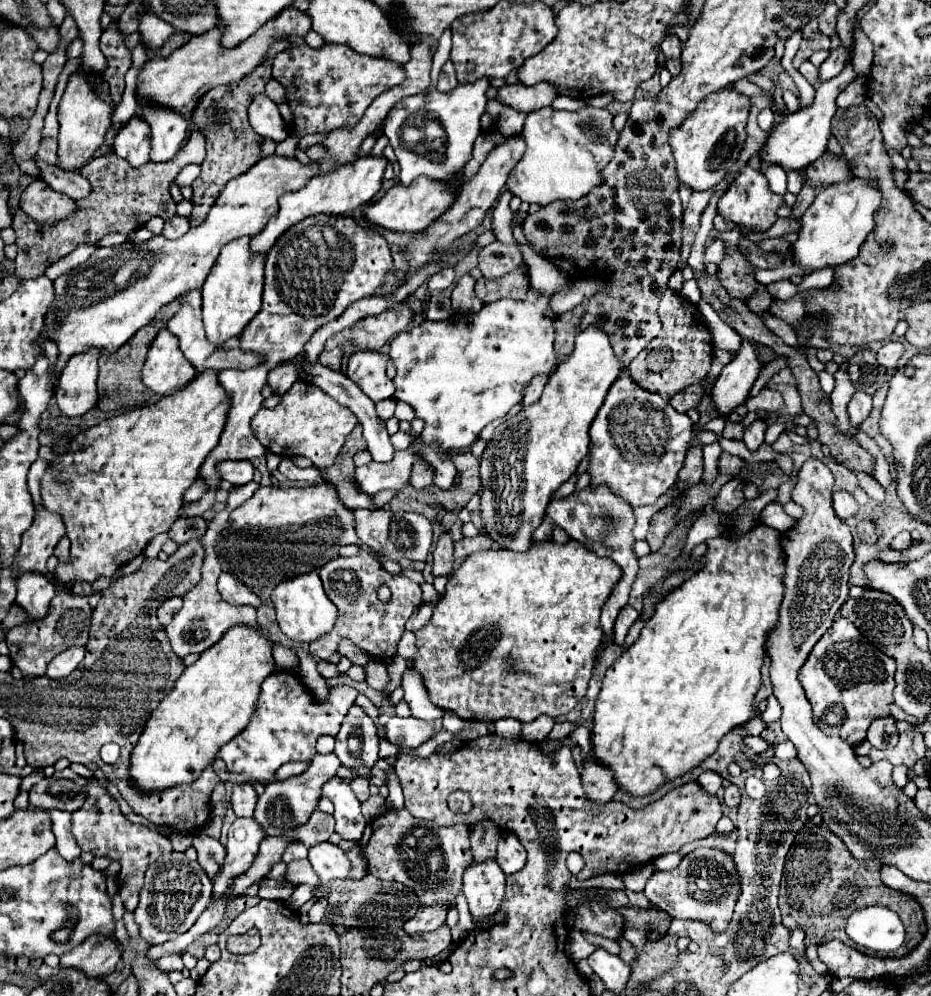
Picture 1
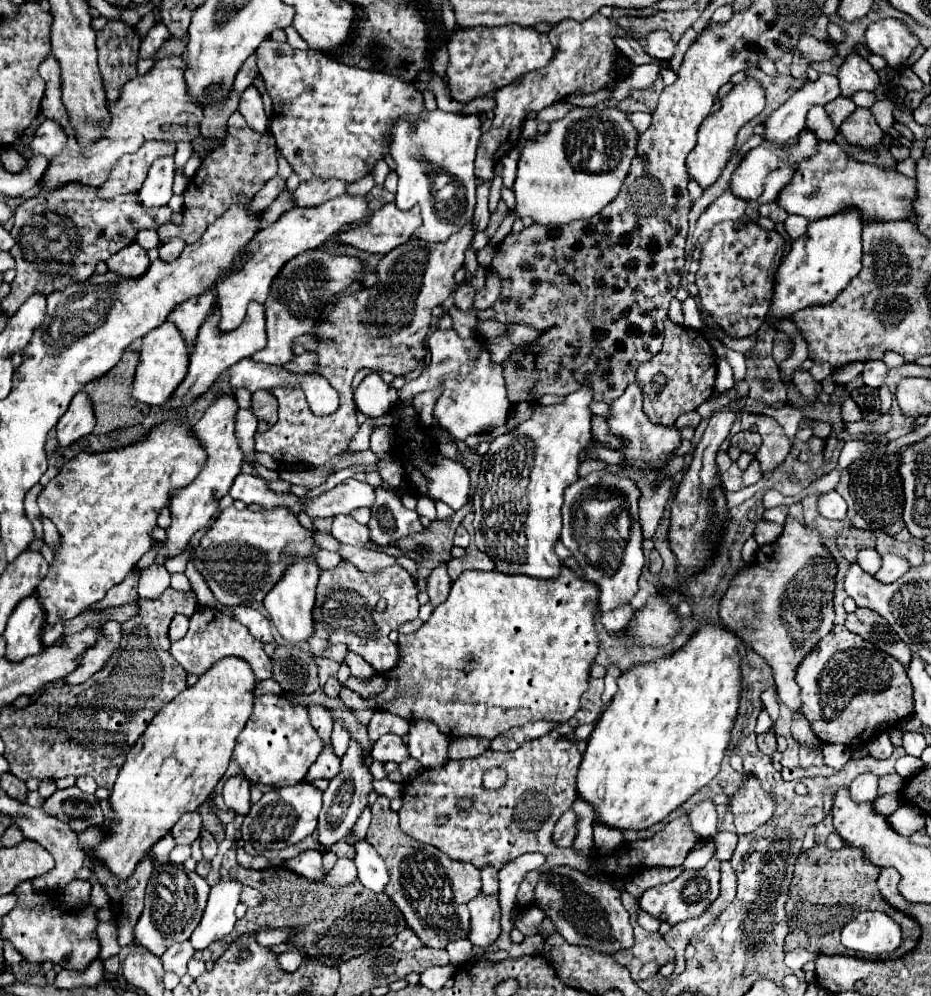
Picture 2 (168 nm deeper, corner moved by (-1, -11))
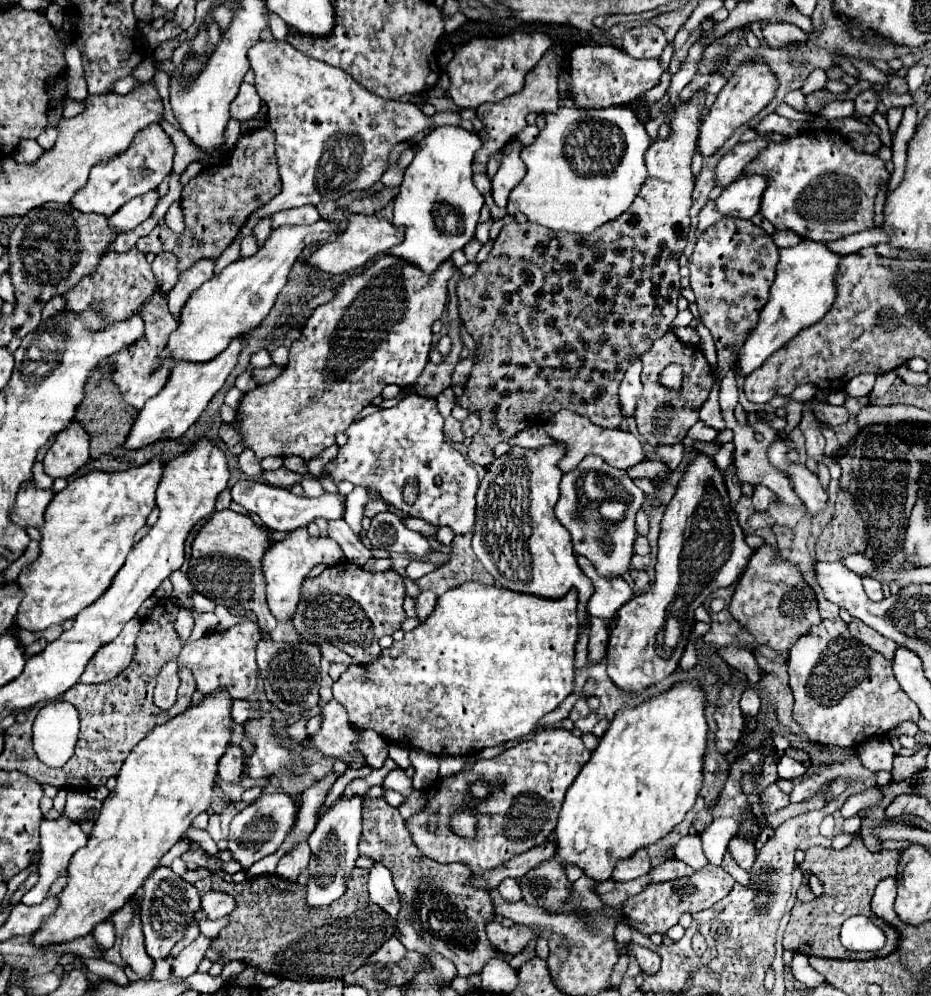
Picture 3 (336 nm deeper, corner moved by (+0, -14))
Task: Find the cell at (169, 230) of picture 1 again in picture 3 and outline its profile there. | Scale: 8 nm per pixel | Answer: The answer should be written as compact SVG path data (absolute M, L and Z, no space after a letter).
M159 254L155 258L155 262L151 264L153 268L153 274L155 274L155 280L159 284L159 292L165 296L167 292L171 292L171 288L177 284L179 280L179 270L177 270L177 260L173 254Z

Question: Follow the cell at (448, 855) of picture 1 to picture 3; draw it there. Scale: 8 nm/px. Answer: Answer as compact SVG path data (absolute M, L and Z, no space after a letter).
M367 796L363 800L359 854L369 856L391 870L393 884L401 896L399 940L407 950L421 954L435 950L455 962L459 976L481 974L483 966L499 956L499 950L489 942L485 932L485 924L495 920L491 896L467 882L471 872L463 864L443 866L429 858L417 858L417 846L411 840L405 820L397 808L385 802L385 798Z

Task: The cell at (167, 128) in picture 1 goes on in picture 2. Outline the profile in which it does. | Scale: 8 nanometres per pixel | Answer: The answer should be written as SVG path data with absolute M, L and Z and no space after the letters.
M160 157L152 163L148 177L138 191L138 201L146 207L166 205L172 197L174 181L174 157Z

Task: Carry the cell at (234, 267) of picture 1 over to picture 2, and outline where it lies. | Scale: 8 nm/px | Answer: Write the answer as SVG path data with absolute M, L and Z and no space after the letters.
M250 303L248 305L248 313L244 317L244 321L232 329L232 331L222 331L220 329L220 309L214 305L212 313L206 317L204 325L200 327L198 339L196 339L196 347L190 353L190 367L188 367L188 375L186 379L180 383L180 387L176 389L174 397L166 403L166 407L184 407L190 401L194 401L198 395L206 393L208 387L222 375L222 371L226 371L230 365L238 363L244 357L252 357L256 351L266 347L266 329L264 329L264 305L260 303Z

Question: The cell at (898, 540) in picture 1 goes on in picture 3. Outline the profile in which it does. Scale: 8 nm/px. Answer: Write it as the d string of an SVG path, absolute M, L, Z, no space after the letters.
M863 578L863 586L865 586L865 594L869 596L869 600L879 602L883 600L883 592L881 592L881 584L873 578Z

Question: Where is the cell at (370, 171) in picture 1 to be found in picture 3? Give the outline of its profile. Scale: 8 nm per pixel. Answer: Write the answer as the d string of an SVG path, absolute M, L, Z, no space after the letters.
M319 220L311 226L281 226L271 232L265 246L251 258L239 258L229 264L217 278L211 278L201 288L191 294L191 300L181 310L179 326L169 336L167 352L163 352L163 360L171 358L173 362L209 362L219 356L231 340L249 334L257 328L269 310L275 304L277 294L287 282L287 274L291 266L297 262L299 254L305 246L313 242L325 242L333 236L335 224L327 220Z

